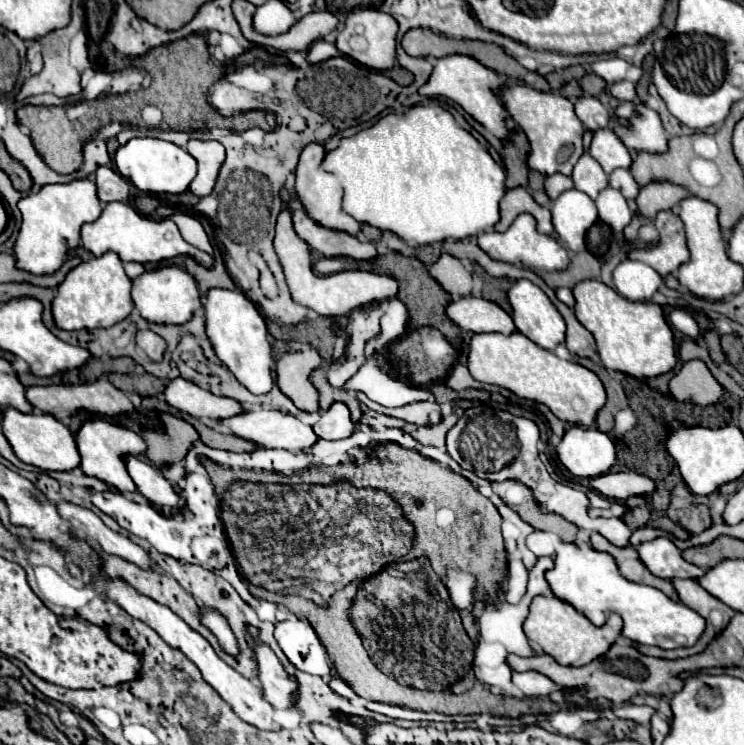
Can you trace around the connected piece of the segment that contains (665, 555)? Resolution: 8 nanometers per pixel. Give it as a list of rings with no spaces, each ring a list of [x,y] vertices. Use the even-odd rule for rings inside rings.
[[[666,537],[650,541],[650,543],[642,543],[638,547],[640,559],[644,561],[644,565],[662,579],[698,579],[702,577],[706,571],[684,561],[680,555],[680,549]]]

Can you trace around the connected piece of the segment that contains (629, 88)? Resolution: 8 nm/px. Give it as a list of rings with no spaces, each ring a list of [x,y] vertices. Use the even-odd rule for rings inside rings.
[[[620,81],[608,87],[608,93],[620,101],[636,101],[636,89],[630,81]]]

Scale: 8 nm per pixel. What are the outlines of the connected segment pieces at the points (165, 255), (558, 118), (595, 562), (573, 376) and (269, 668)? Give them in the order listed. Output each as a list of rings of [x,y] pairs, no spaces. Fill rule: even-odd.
[[[106,203],[102,215],[96,221],[84,223],[82,225],[82,245],[86,251],[90,251],[96,257],[100,257],[108,251],[114,251],[122,261],[158,263],[158,261],[172,259],[178,255],[190,255],[196,259],[196,263],[208,267],[208,269],[214,265],[214,259],[208,253],[196,249],[194,245],[190,245],[182,239],[176,223],[172,219],[160,219],[160,221],[148,219],[126,203]]]
[[[510,85],[498,91],[498,95],[504,101],[504,107],[510,113],[510,117],[524,129],[524,133],[530,139],[530,147],[532,147],[532,153],[528,157],[530,169],[540,171],[544,177],[554,175],[554,173],[570,175],[576,161],[584,153],[584,143],[582,143],[584,125],[574,113],[574,103],[562,97],[560,93],[542,93],[528,85]],[[562,147],[572,147],[574,151],[564,163],[558,163],[558,155]]]
[[[564,543],[556,551],[554,569],[548,573],[548,583],[554,595],[570,603],[578,613],[588,617],[596,627],[604,625],[608,613],[618,613],[624,619],[624,637],[640,641],[644,645],[656,645],[660,649],[692,647],[704,633],[704,619],[682,603],[674,603],[660,589],[626,581],[616,561],[610,555],[592,551],[592,547],[576,547],[576,543]]]
[[[480,333],[470,341],[468,369],[476,381],[498,385],[522,399],[544,403],[562,423],[570,427],[590,429],[598,411],[606,405],[606,391],[598,375],[578,363],[558,359],[554,353],[538,347],[522,333]]]
[[[254,643],[254,657],[258,661],[258,679],[264,687],[266,699],[276,709],[292,711],[296,705],[296,691],[300,687],[298,679],[286,673],[284,665],[268,645]]]

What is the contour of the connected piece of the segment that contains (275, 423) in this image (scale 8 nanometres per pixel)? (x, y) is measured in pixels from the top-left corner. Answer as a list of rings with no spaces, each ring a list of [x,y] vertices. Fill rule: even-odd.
[[[246,411],[244,415],[224,419],[222,425],[238,437],[270,449],[308,451],[318,441],[310,425],[282,411]]]

